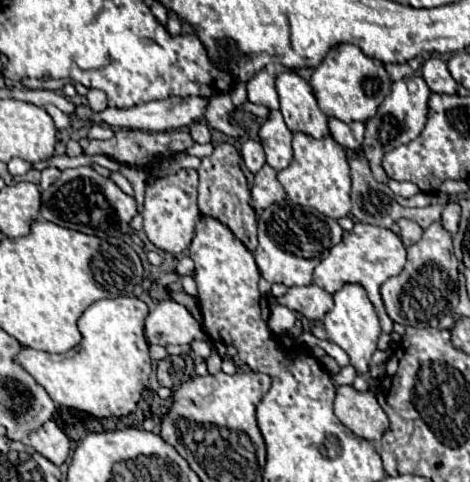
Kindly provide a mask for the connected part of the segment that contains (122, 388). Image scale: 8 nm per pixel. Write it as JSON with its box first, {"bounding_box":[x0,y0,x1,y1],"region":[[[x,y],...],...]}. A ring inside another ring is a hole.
{"bounding_box":[16,297,152,419],"region":[[[116,297],[116,299],[100,299],[92,303],[80,317],[78,327],[82,333],[82,341],[68,353],[52,355],[36,349],[22,349],[16,361],[48,391],[55,406],[60,408],[86,411],[98,419],[106,417],[126,417],[130,415],[144,391],[144,381],[152,373],[152,359],[146,343],[144,323],[148,315],[148,305],[136,297]]]}

